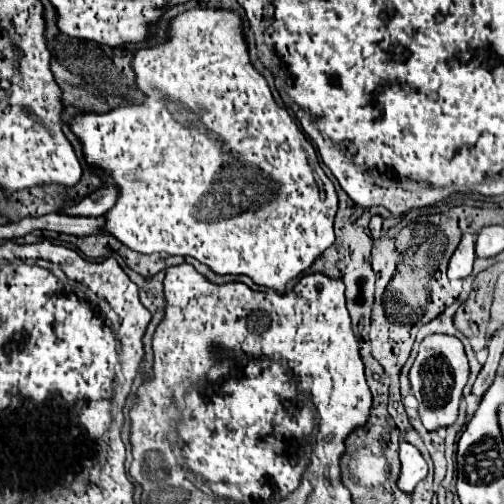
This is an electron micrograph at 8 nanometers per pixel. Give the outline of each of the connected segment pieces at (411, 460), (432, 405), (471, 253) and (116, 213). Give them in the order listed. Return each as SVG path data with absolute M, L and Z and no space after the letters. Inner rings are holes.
M401 441L399 447L399 457L401 457L401 475L399 475L399 489L411 493L415 489L415 485L427 477L427 461L425 457L419 453L419 449L415 445L411 445L409 441Z
M429 335L421 341L417 359L409 371L409 381L413 395L419 401L419 415L425 429L433 431L457 421L461 391L469 379L469 363L463 349L463 343L453 335ZM447 371L453 381L447 381Z
M465 233L457 251L449 261L449 271L447 271L449 279L469 277L473 271L473 261L475 261L475 239L469 233Z
M191 9L183 15L177 15L171 21L169 29L169 41L159 47L141 49L135 53L133 69L137 73L137 87L147 95L147 101L143 105L127 105L109 111L107 115L81 115L71 121L73 133L83 143L83 153L87 157L87 163L109 171L111 181L119 185L119 199L117 205L107 211L107 225L105 231L117 237L123 245L127 245L133 251L139 253L169 253L169 255L191 255L199 259L201 263L209 265L219 275L249 275L257 285L265 285L275 289L277 293L285 293L287 285L297 279L305 269L313 265L313 261L333 245L333 219L337 213L337 193L331 183L331 179L323 173L317 153L311 145L311 141L303 135L303 131L295 125L291 115L279 107L269 91L267 81L259 71L253 69L249 63L248 47L243 41L241 33L241 19L237 13L231 11L217 11L217 9Z

